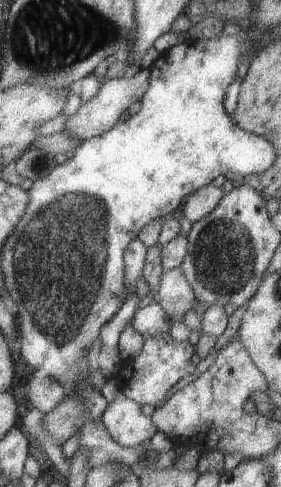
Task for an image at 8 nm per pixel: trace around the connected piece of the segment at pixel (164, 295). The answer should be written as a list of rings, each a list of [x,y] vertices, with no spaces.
[[[179,267],[163,271],[158,279],[157,303],[169,322],[181,321],[183,313],[193,308],[193,292]]]

